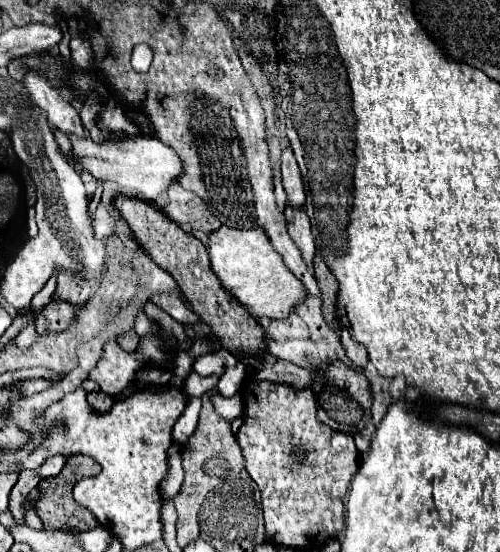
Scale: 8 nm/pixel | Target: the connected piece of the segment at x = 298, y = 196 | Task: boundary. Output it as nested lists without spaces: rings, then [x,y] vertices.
[[[291,147],[283,149],[281,155],[281,179],[283,179],[283,187],[287,193],[287,203],[293,207],[303,207],[305,203],[305,191],[303,191],[303,181],[299,175],[299,167],[297,161],[293,157]]]

